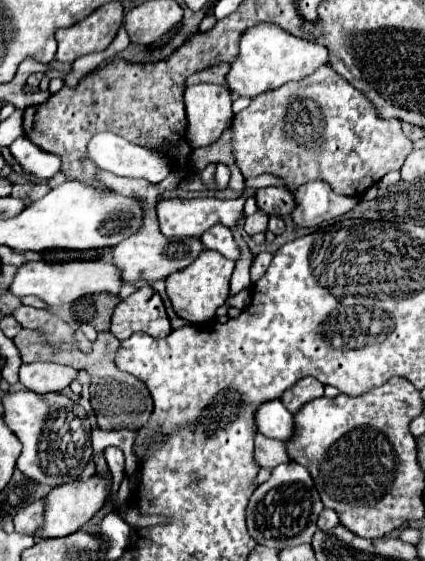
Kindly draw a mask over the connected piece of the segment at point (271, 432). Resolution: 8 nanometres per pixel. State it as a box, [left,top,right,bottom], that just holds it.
[256,400,296,442]

